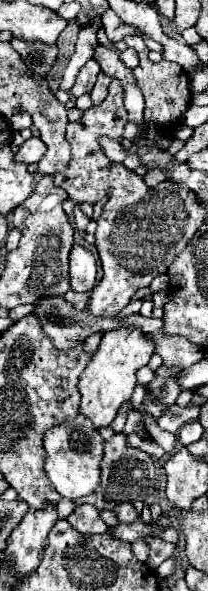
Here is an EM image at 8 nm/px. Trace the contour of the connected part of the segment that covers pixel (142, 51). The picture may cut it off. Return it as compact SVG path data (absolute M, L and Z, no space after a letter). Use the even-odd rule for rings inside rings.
M139 34L125 36L123 42L135 48L139 54L139 66L133 68L133 78L145 96L145 120L155 122L161 130L175 130L179 126L177 122L183 120L185 112L191 106L191 88L189 88L187 72L175 62L151 62L147 56L149 48L145 46Z

